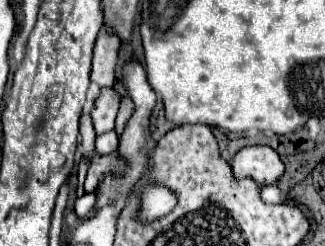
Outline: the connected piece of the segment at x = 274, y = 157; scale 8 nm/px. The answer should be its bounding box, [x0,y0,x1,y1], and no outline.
[232,146,284,184]

